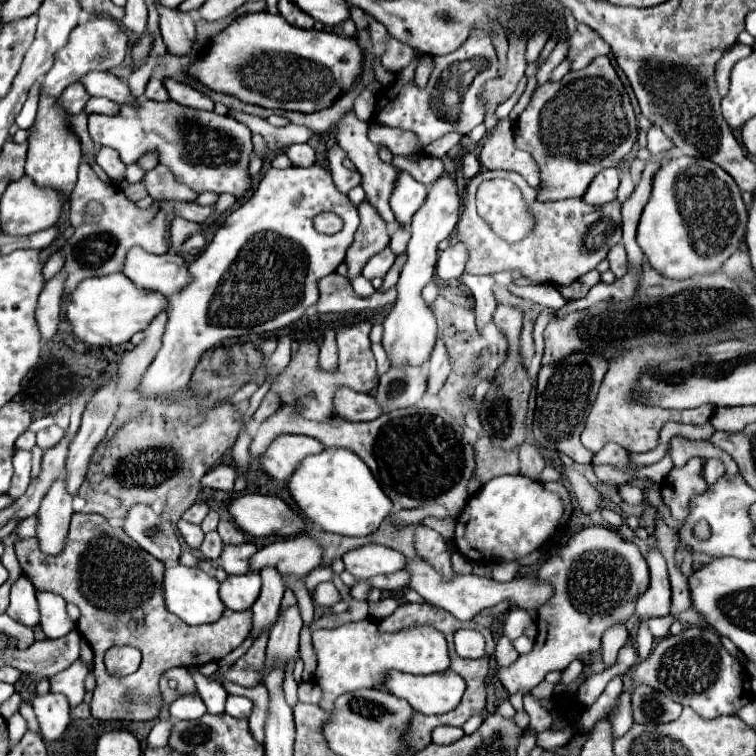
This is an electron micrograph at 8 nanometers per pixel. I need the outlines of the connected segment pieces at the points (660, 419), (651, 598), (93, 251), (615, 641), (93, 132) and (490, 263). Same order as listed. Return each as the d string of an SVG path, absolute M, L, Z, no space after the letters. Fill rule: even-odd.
M644 347L644 349L638 349L634 353L620 357L618 361L614 361L606 373L602 385L600 385L600 391L598 391L598 397L596 397L592 409L590 409L586 427L582 431L582 445L586 449L590 449L592 453L598 453L606 443L618 443L628 453L646 453L646 451L656 447L658 431L668 421L690 423L690 425L706 425L712 411L714 411L714 405L702 405L696 409L674 411L674 409L658 409L658 407L646 407L646 405L630 403L630 395L632 395L632 389L636 385L636 377L648 363L656 363L660 359L670 359L670 357L680 357L680 355L686 355L686 353L676 353L676 351L658 353L658 351L654 351L654 347Z
M650 551L646 561L650 567L650 587L644 593L644 597L636 601L636 615L640 619L666 617L670 615L670 601L672 601L666 561L662 553L656 553L656 551Z
M88 163L80 165L78 171L78 183L72 189L70 197L70 223L74 225L74 235L68 239L68 243L62 247L62 253L66 257L64 269L68 273L64 295L68 295L82 279L94 277L94 275L110 275L122 269L124 257L130 247L140 245L148 253L162 255L168 251L168 215L192 219L196 223L204 223L214 215L214 207L202 207L198 203L178 203L178 201L154 201L148 209L138 209L132 201L128 201L120 189L114 185L104 185L92 167ZM88 201L98 201L104 205L104 213L100 217L88 217L84 213L84 207Z
M614 625L612 629L608 629L602 637L602 661L606 665L606 669L610 669L616 663L616 655L618 649L628 641L628 631L624 625Z
M142 99L138 107L122 105L118 115L88 115L90 137L96 145L112 147L120 153L120 159L130 165L146 151L156 149L160 163L188 187L198 193L232 193L242 197L250 187L248 161L252 153L250 129L232 119L230 115L216 115L214 111L194 111L174 101L156 103Z
M480 171L466 187L464 207L460 211L460 221L456 225L456 237L462 245L468 245L468 265L464 273L480 273L480 271L504 271L504 269L520 269L526 279L538 283L554 283L554 285L570 285L590 269L594 269L602 259L606 259L608 251L620 243L622 239L622 221L620 221L620 203L614 199L606 205L588 205L580 197L562 199L562 201L536 201L538 187L530 187L518 173L512 171ZM486 179L510 179L516 187L520 187L524 201L532 209L536 217L536 229L524 241L508 243L496 237L486 221L478 217L474 195L482 181Z

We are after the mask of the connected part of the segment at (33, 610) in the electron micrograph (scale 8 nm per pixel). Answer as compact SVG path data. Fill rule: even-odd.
M22 573L10 591L10 607L6 611L14 621L26 625L26 627L36 627L40 623L40 609L36 605L36 589L32 581L28 581L26 573Z

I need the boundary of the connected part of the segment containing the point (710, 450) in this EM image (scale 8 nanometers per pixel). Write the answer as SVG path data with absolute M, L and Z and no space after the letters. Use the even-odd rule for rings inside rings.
M674 437L670 441L670 457L672 457L674 467L686 465L686 461L692 457L700 457L704 461L716 457L726 465L726 475L738 475L738 467L734 463L734 459L728 453L724 453L722 449L716 449L714 445L710 445L708 441L686 441L686 439Z

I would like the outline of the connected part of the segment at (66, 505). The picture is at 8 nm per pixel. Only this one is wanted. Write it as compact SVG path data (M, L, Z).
M60 477L42 499L42 505L38 511L36 539L38 539L40 551L48 555L58 555L64 549L72 513L74 513L72 497L66 491L64 479Z

